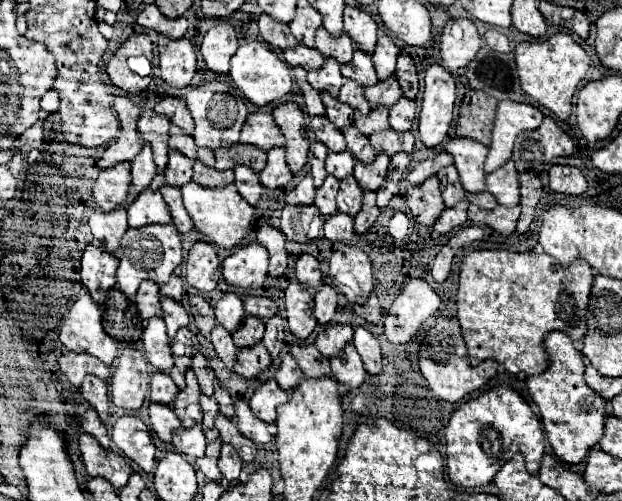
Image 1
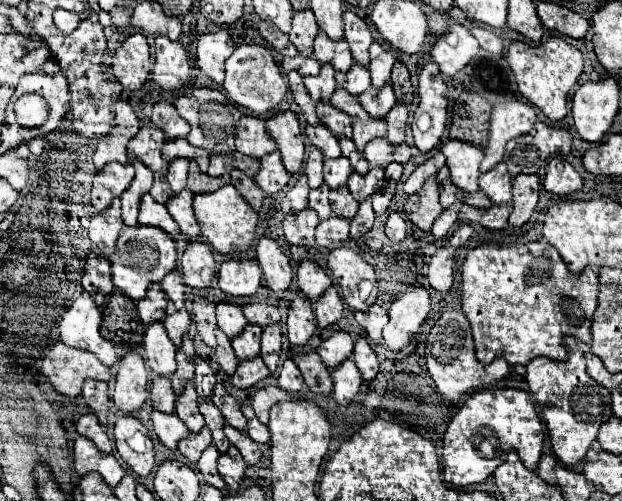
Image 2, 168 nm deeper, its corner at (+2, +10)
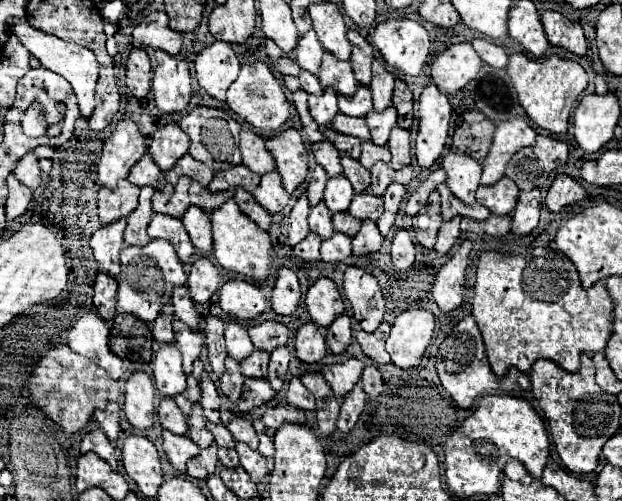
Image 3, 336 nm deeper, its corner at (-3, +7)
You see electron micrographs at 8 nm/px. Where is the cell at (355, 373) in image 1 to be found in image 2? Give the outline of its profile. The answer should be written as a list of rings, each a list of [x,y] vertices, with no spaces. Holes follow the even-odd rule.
[[[348,358],[346,362],[342,362],[332,372],[332,378],[334,378],[334,400],[340,406],[348,406],[362,386],[362,378],[360,378],[360,372],[358,372],[354,360]]]

